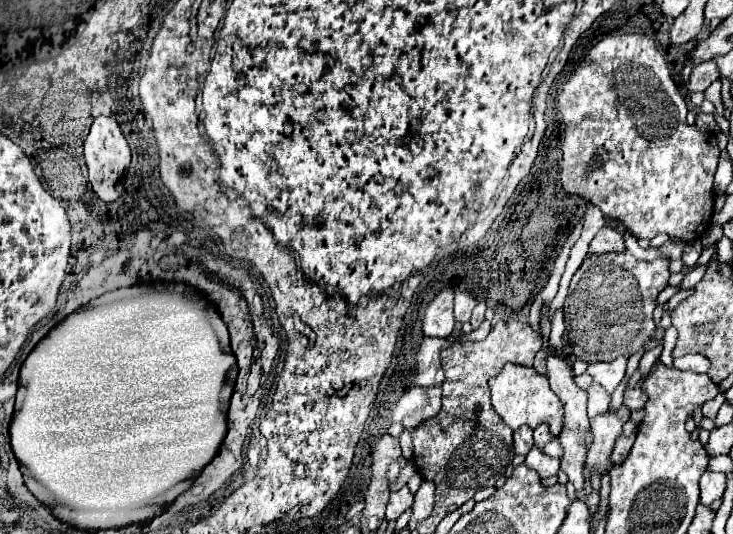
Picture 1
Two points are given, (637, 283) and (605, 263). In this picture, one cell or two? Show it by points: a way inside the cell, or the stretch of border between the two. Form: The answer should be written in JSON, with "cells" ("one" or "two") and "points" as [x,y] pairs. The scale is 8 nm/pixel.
{"cells":"one","points":[[621,276]]}

